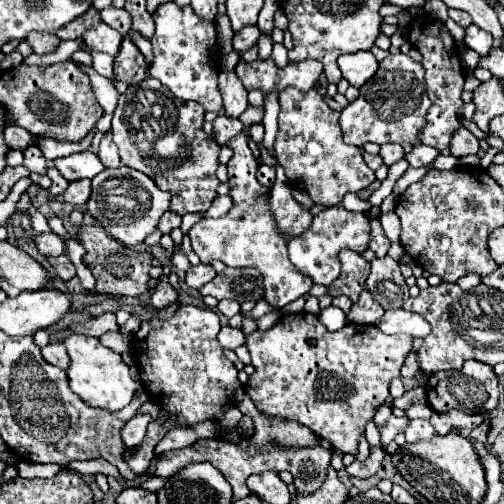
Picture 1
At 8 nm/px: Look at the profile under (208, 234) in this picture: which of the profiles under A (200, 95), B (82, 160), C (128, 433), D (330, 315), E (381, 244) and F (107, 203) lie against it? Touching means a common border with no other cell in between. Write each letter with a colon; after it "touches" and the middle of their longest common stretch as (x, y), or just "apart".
A: apart
B: apart
C: apart
D: apart
E: apart
F: apart

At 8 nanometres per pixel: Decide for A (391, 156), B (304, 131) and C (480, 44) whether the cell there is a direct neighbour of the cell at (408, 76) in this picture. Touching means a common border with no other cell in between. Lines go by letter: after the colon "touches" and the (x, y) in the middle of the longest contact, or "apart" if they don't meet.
A: touches (391, 142)
B: touches (342, 136)
C: apart

